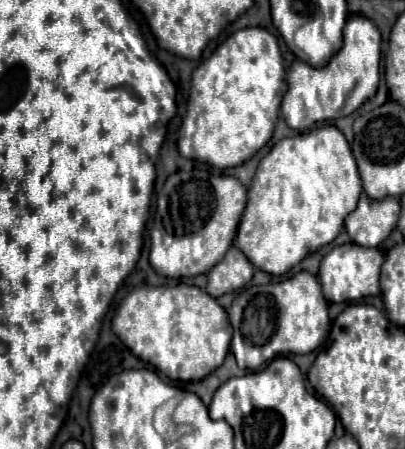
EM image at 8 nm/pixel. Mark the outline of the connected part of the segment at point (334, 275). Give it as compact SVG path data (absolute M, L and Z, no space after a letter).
M344 243L334 247L322 261L318 279L322 283L324 297L330 303L342 303L342 301L360 301L370 295L380 293L380 267L384 263L384 255L378 249L372 247L360 247L356 243Z

